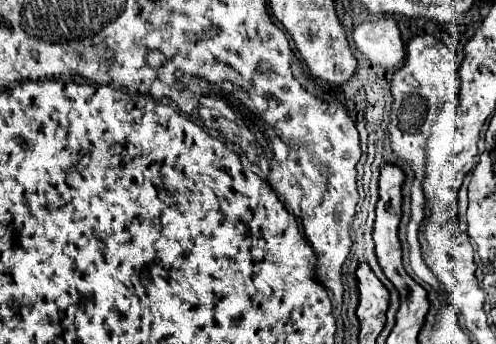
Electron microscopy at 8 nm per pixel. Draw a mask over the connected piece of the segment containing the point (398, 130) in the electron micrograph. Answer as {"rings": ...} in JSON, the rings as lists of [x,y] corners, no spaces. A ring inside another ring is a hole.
{"rings":[[[433,35],[413,37],[407,45],[405,63],[399,71],[395,71],[393,83],[391,83],[393,111],[391,111],[391,121],[389,121],[389,135],[391,135],[391,149],[401,159],[405,159],[411,165],[413,173],[415,173],[415,179],[413,179],[413,185],[411,185],[411,221],[409,221],[409,227],[407,227],[407,241],[409,241],[409,249],[411,249],[411,269],[415,271],[415,275],[419,279],[429,283],[437,293],[443,293],[443,287],[439,285],[439,281],[435,279],[435,275],[431,273],[431,269],[425,265],[425,261],[421,257],[417,229],[419,229],[419,225],[425,217],[425,213],[423,213],[425,197],[423,197],[423,191],[421,191],[421,181],[423,181],[423,175],[425,175],[425,143],[429,139],[427,117],[435,115],[439,111],[439,107],[443,107],[443,103],[447,103],[447,101],[457,103],[457,97],[459,97],[459,66],[462,60],[460,60],[461,44],[457,37],[449,35],[449,41],[435,38]],[[449,43],[451,45],[459,43],[459,51],[453,49]]]}

